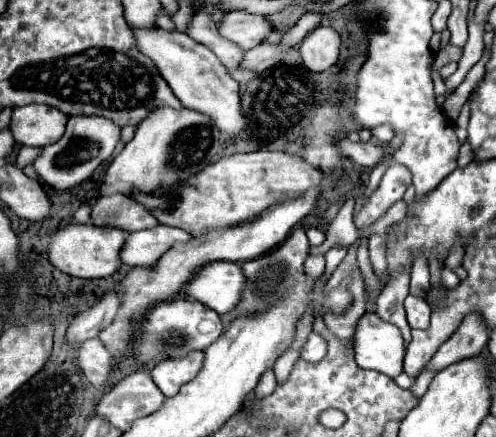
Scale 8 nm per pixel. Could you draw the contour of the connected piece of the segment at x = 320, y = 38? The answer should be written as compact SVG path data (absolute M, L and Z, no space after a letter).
M330 26L314 28L302 42L300 54L304 58L304 66L310 72L324 72L338 62L340 56L340 34Z

